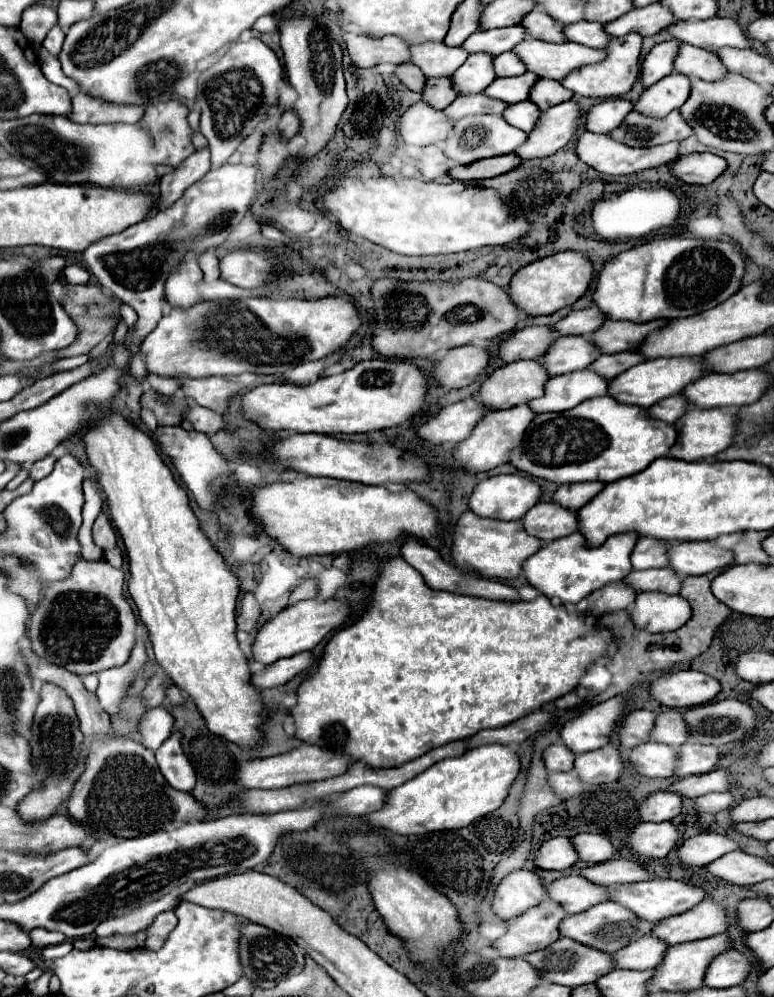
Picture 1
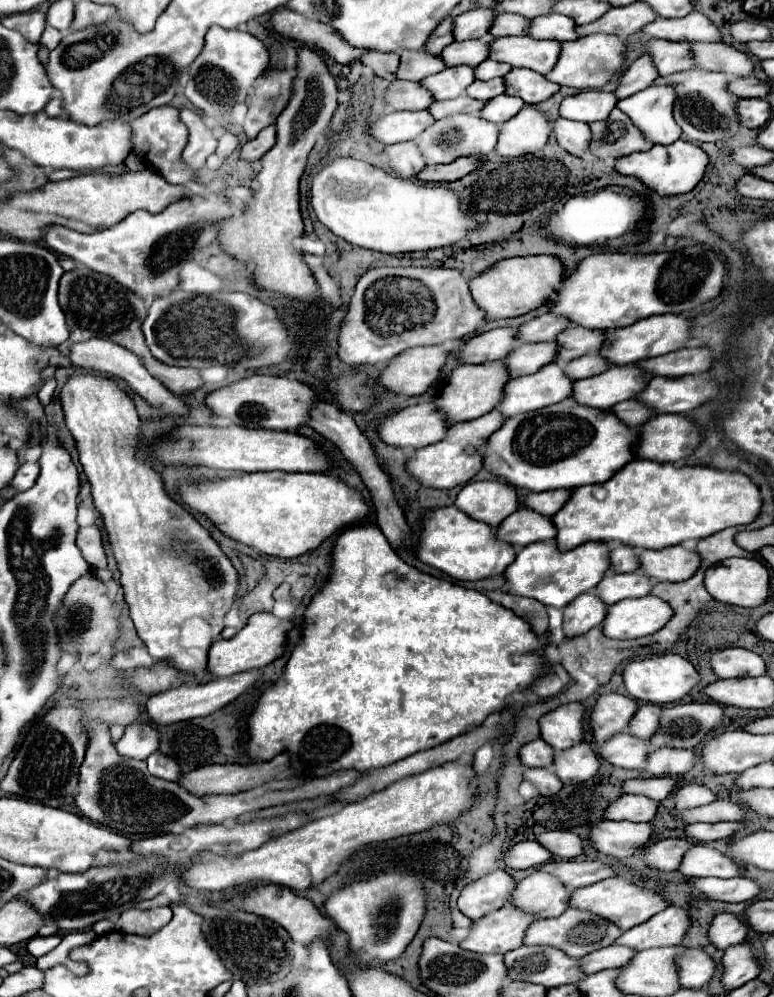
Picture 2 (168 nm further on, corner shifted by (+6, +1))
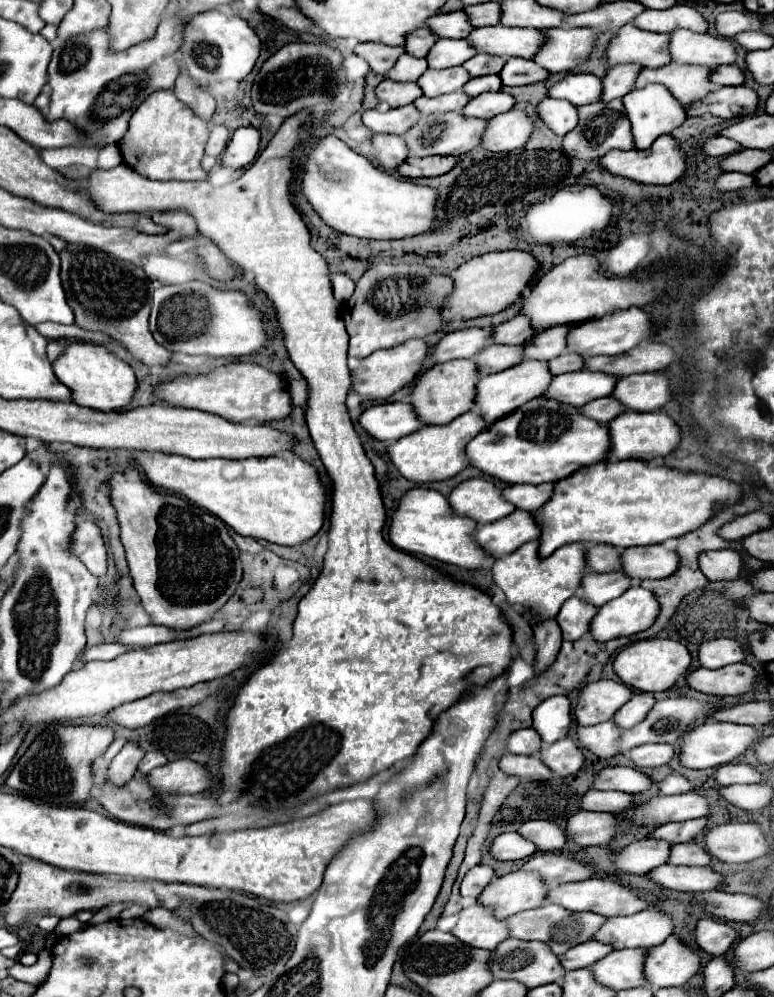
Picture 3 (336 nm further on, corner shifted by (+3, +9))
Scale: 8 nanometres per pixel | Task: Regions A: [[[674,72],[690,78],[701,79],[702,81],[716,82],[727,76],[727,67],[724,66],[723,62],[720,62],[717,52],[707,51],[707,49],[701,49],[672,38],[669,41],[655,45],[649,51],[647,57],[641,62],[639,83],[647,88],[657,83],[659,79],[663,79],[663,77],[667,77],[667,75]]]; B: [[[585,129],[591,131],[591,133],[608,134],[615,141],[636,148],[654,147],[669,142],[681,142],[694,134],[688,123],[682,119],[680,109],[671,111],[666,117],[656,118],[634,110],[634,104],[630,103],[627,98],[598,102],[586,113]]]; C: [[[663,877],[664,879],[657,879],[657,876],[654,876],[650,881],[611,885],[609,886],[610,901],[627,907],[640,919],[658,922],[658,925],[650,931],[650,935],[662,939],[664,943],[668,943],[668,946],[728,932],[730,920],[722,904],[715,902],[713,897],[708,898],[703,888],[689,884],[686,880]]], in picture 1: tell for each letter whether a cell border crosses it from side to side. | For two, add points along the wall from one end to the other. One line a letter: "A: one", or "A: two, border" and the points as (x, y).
A: two, border (680, 42), (678, 53), (673, 62), (674, 71)
B: two, border (633, 110), (621, 123), (608, 134)
C: two, border (707, 898), (687, 910), (663, 918), (658, 922)

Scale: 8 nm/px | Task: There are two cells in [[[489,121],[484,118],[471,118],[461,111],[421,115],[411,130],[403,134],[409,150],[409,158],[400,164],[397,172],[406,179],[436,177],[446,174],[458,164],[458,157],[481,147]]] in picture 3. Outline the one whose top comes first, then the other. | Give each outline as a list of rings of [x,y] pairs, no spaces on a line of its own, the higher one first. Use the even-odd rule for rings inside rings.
[[[461,111],[421,115],[420,120],[416,122],[415,126],[412,126],[411,130],[406,131],[403,137],[409,150],[409,156],[459,157],[470,150],[481,147],[484,133],[487,133],[488,123],[487,119],[471,118],[461,114]]]
[[[438,155],[427,157],[409,156],[404,163],[400,164],[397,172],[406,179],[436,177],[450,172],[456,164],[458,164],[458,157]]]

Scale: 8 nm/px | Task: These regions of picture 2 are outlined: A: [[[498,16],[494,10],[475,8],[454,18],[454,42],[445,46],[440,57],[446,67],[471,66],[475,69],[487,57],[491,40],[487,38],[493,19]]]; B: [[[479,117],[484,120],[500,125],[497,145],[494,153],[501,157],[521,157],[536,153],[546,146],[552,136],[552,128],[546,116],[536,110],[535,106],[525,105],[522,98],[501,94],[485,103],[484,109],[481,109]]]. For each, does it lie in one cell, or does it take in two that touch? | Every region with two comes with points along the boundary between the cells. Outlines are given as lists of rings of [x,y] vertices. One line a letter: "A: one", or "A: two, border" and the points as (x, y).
A: two, border (486, 38), (482, 36), (454, 41)
B: two, border (526, 105), (513, 115), (500, 125)

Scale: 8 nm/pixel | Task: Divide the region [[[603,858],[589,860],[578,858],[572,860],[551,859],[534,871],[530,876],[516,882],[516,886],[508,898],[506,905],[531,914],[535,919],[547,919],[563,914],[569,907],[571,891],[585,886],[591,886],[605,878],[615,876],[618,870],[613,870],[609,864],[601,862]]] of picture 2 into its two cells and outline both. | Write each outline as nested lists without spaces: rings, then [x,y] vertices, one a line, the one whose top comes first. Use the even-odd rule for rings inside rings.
[[[584,857],[572,860],[554,858],[538,866],[537,870],[552,874],[567,890],[573,891],[618,873],[618,870],[613,870],[609,864],[603,864],[602,860],[601,857],[595,860]]]
[[[538,870],[516,882],[506,905],[531,914],[535,919],[547,919],[563,914],[569,907],[571,891],[554,878]]]

